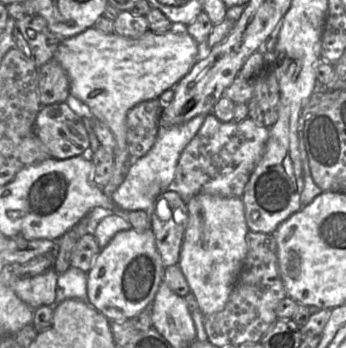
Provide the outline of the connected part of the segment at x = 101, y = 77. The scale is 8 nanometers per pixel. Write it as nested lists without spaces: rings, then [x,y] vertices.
[[[94,27],[70,38],[63,39],[59,44],[53,59],[66,72],[70,81],[70,94],[84,102],[96,119],[104,122],[112,131],[116,145],[114,147],[114,169],[112,176],[102,191],[111,197],[122,184],[131,167],[130,153],[127,143],[127,113],[140,102],[157,99],[160,95],[175,85],[187,75],[198,60],[199,44],[187,32],[165,33],[147,31],[139,38],[127,38],[117,33],[103,33]]]

